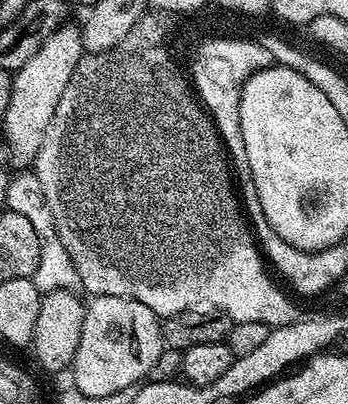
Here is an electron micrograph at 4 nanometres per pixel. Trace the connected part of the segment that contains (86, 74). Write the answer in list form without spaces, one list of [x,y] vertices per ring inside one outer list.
[[[117,50],[83,54],[78,59],[76,70],[72,70],[72,78],[68,78],[64,86],[64,94],[60,94],[60,102],[56,102],[56,112],[52,114],[52,122],[48,122],[48,130],[40,142],[38,153],[32,157],[33,174],[39,179],[43,198],[52,212],[56,234],[74,263],[78,284],[86,287],[91,297],[119,296],[144,302],[144,306],[148,306],[148,310],[152,310],[159,318],[200,308],[228,314],[234,322],[264,322],[272,330],[295,324],[300,318],[300,312],[274,285],[275,277],[264,263],[264,257],[236,191],[236,181],[222,135],[214,125],[210,113],[200,103],[187,73],[176,72],[173,64],[170,64],[173,58],[174,56],[166,60],[166,56],[157,51],[137,55],[121,55]]]

